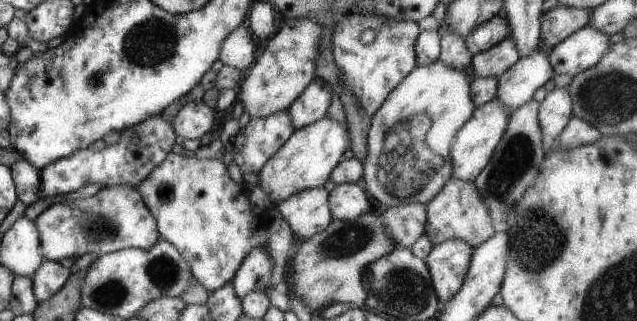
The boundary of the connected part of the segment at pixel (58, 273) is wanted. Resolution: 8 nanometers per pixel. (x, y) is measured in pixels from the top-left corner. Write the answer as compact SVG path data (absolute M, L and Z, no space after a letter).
M44 260L32 275L32 289L37 301L46 301L58 293L58 290L66 285L70 274L70 268L59 262Z

